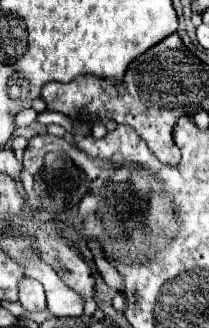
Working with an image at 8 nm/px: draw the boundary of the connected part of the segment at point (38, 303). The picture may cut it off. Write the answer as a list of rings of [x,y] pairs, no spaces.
[[[24,275],[20,279],[18,291],[20,291],[20,303],[24,305],[26,311],[42,311],[42,309],[46,309],[46,297],[44,297],[44,289],[42,289],[40,281],[30,279],[30,277]]]

